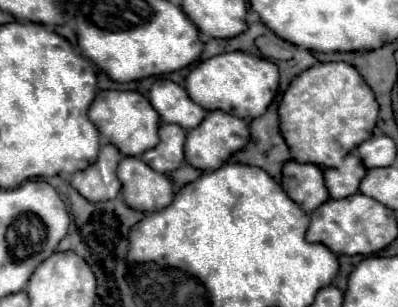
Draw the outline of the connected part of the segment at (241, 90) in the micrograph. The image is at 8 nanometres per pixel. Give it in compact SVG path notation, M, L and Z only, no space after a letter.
M228 52L212 56L190 70L186 76L186 92L196 104L204 110L224 110L240 116L244 120L258 118L266 112L280 86L280 70L274 62L244 54L244 52Z

